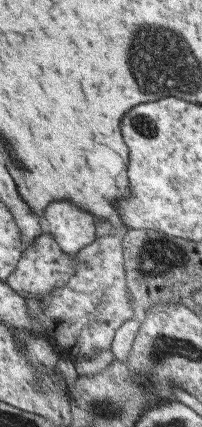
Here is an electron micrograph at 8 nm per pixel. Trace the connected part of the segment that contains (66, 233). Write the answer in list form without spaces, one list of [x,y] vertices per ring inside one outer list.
[[[53,201],[41,214],[49,224],[49,234],[53,235],[60,249],[69,255],[87,246],[95,237],[96,219],[69,201]]]

